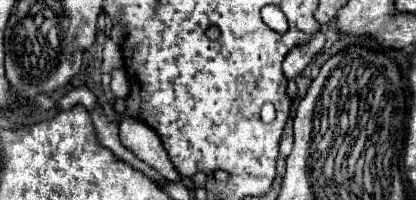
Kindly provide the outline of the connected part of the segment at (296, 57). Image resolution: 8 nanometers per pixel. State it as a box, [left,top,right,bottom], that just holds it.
[283,33,325,79]

